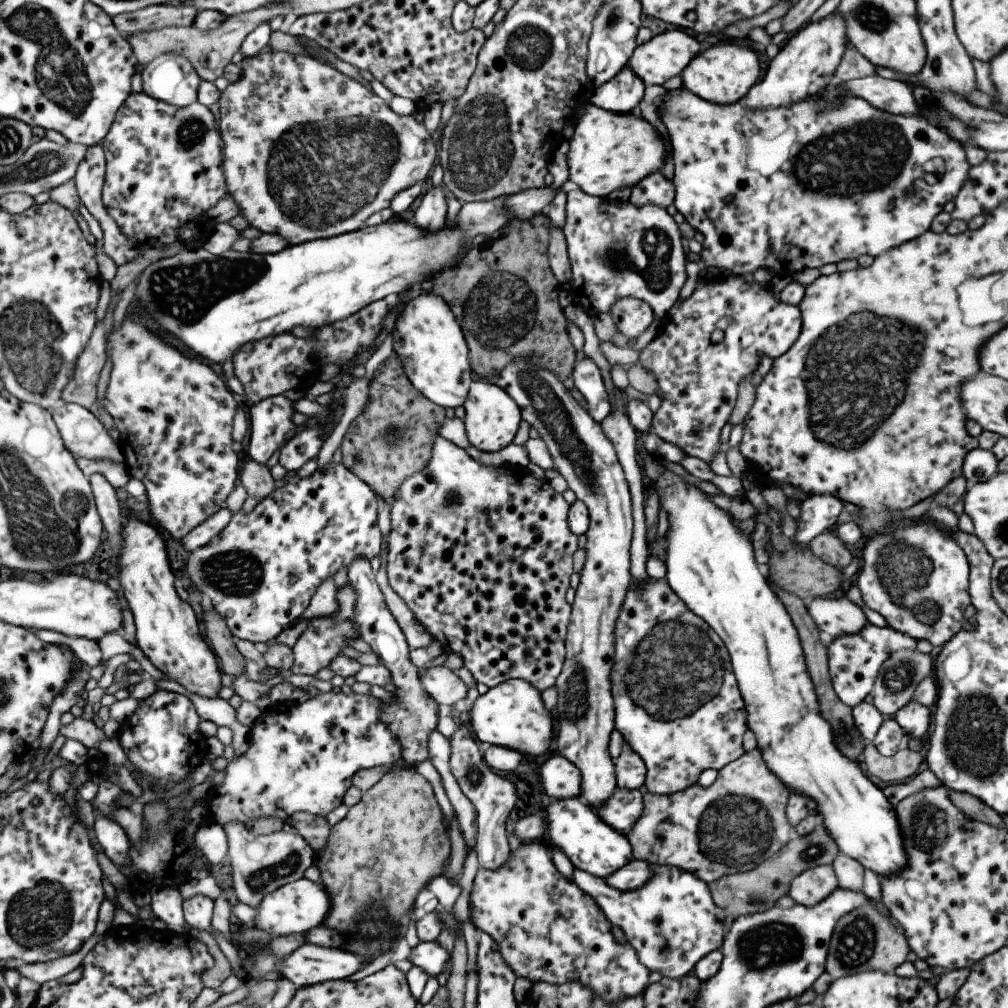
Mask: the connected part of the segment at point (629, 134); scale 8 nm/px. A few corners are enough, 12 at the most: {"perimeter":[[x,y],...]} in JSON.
{"perimeter":[[590,103],[569,180],[606,198],[661,172],[663,136],[638,112]]}

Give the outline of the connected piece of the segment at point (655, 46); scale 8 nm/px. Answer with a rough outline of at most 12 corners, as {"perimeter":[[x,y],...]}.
{"perimeter":[[668,30],[637,45],[627,65],[662,86],[700,52],[694,36]]}

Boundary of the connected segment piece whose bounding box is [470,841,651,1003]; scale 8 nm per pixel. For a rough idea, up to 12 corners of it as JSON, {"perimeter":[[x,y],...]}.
{"perimeter":[[543,841],[479,867],[472,922],[517,977],[606,1003],[651,972]]}

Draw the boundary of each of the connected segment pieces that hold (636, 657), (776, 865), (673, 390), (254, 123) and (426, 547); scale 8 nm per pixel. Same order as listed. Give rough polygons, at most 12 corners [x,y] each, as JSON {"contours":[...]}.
{"contours":[[[665,579],[629,587],[615,728],[652,794],[745,753],[730,653]],[[820,822],[752,871],[708,885],[739,917],[776,906],[800,873],[840,852]],[[741,275],[678,299],[638,364],[652,428],[710,464],[799,305]],[[310,55],[221,92],[227,192],[289,246],[438,162],[424,123]],[[440,434],[390,586],[489,689],[554,686],[578,537]]]}

